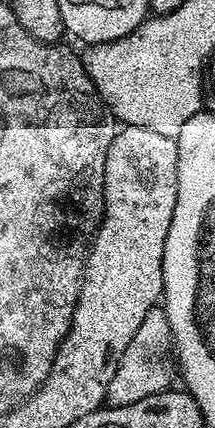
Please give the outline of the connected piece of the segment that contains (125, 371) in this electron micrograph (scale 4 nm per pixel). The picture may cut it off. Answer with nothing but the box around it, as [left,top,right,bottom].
[106,307,176,408]

